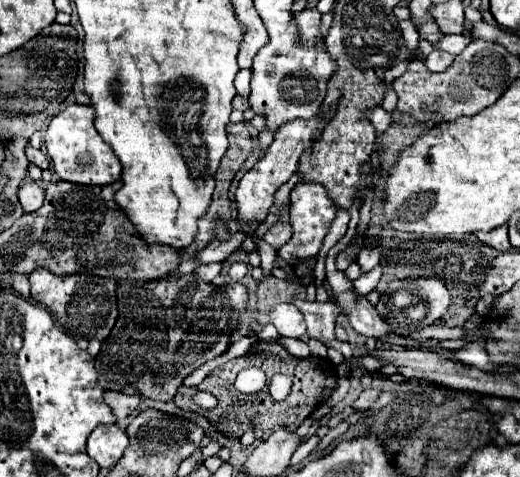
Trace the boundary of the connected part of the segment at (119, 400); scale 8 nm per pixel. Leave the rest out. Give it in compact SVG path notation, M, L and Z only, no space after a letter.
M106 391L104 395L106 395L104 401L112 407L112 413L118 419L128 417L132 411L138 409L138 403L142 401L138 395L124 395L124 393L116 393L116 391Z

